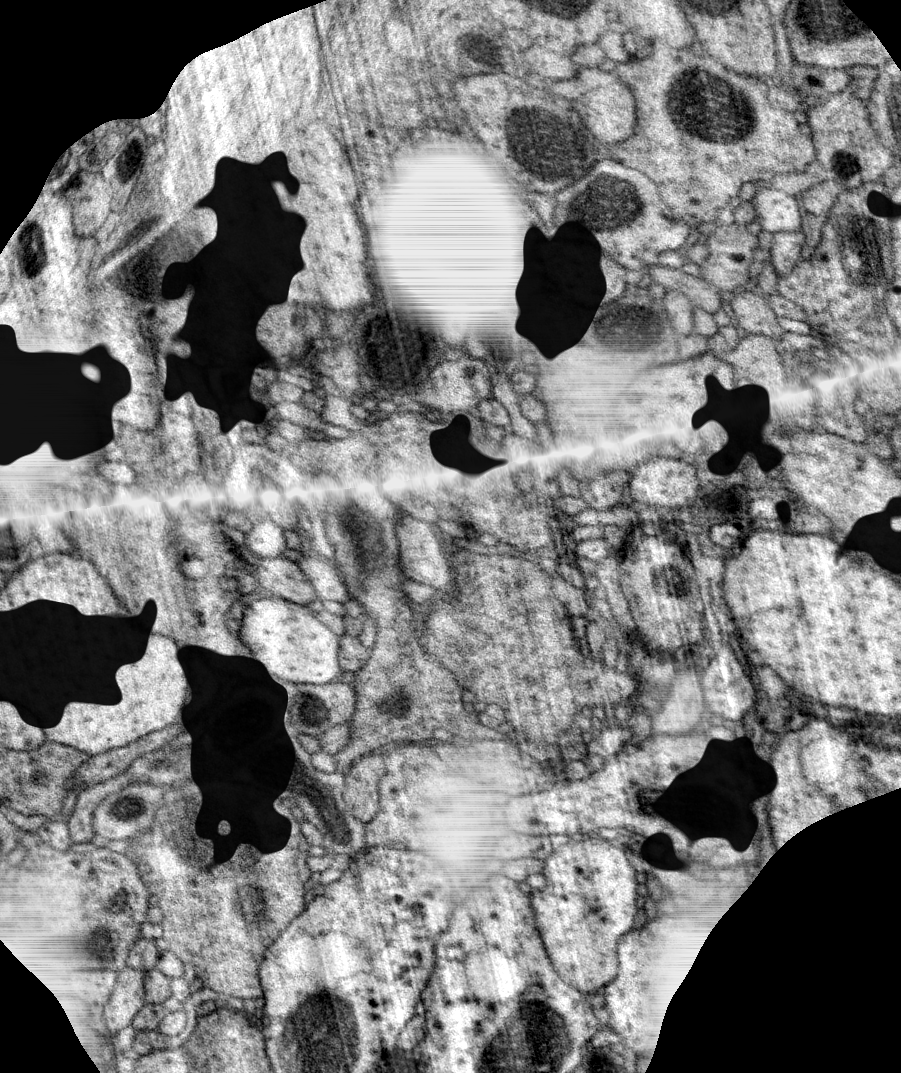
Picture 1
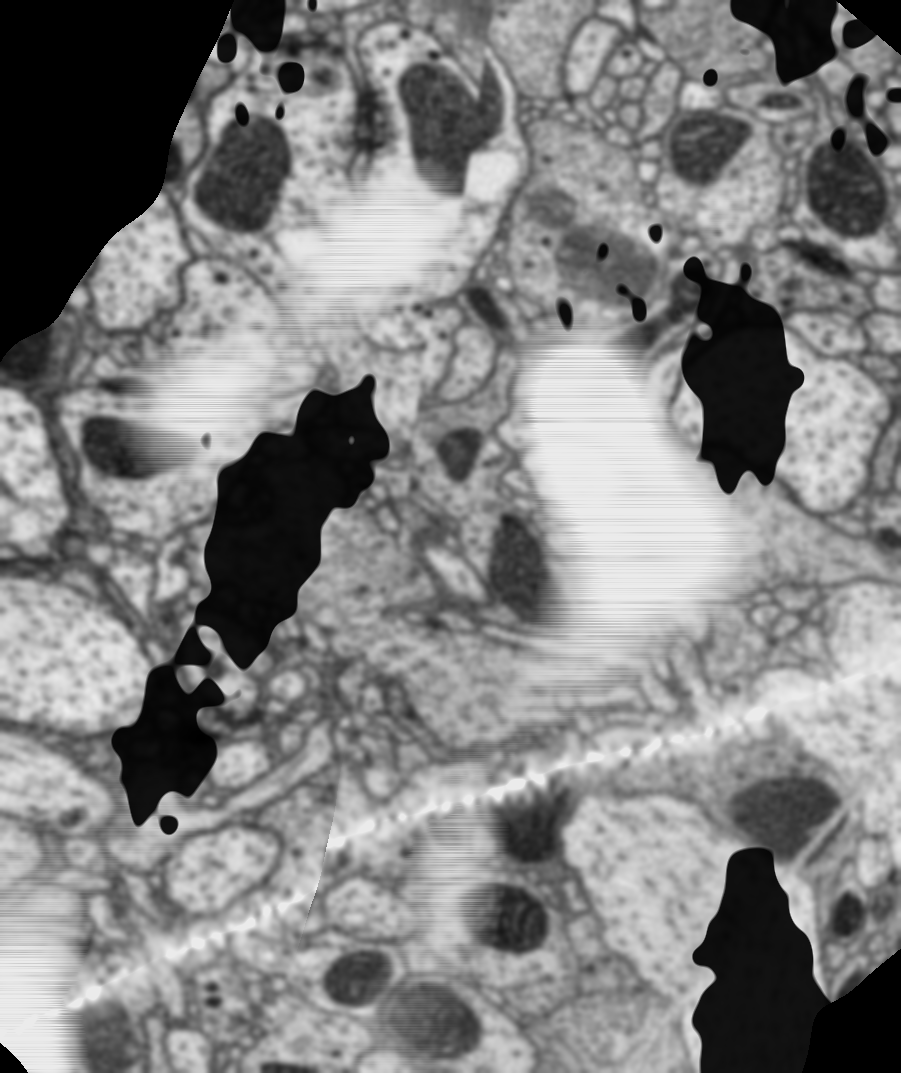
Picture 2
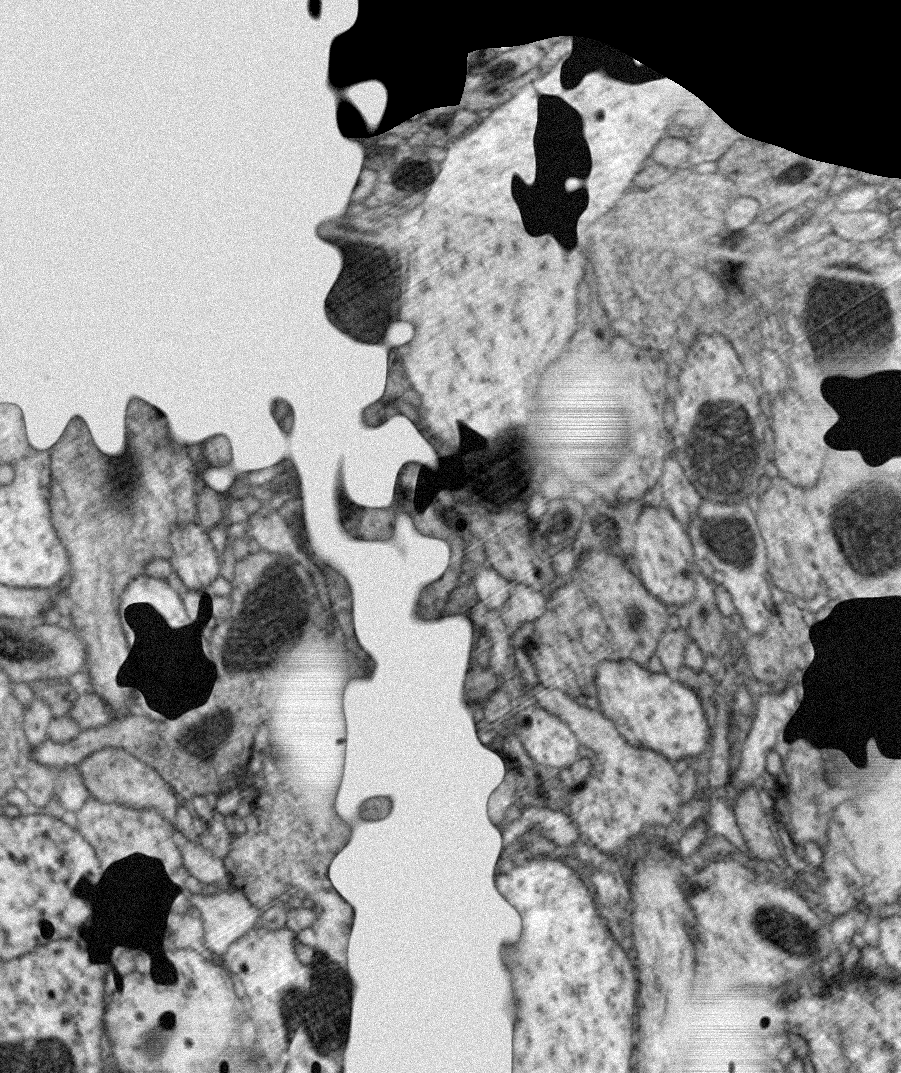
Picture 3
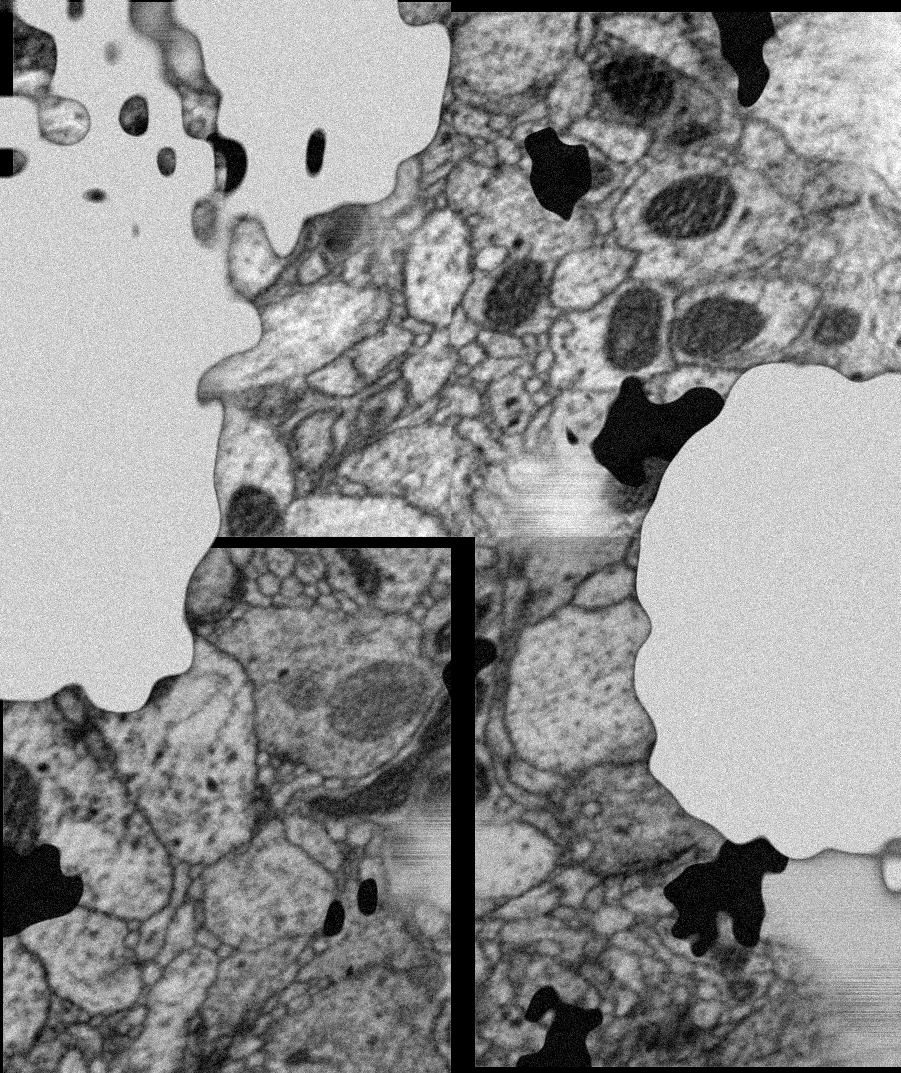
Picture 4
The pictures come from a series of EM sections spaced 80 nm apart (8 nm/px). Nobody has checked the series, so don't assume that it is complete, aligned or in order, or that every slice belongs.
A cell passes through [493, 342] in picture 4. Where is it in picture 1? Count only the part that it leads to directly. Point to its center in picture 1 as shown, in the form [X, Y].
[680, 310]

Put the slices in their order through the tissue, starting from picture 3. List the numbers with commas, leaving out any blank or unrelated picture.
3, 2, 1, 4

